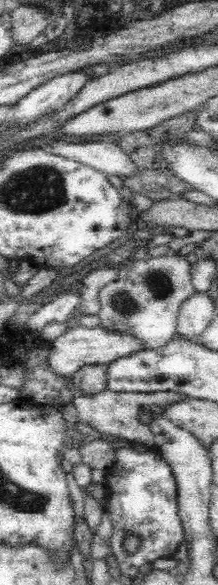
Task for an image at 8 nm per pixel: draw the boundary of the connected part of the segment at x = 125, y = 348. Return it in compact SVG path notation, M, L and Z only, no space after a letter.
M80 323L71 329L65 330L58 335L51 343L48 343L49 355L47 355L47 367L61 377L72 377L82 365L90 363L107 364L113 359L127 355L132 351L142 349L142 343L121 331L106 331L100 325L87 328Z

